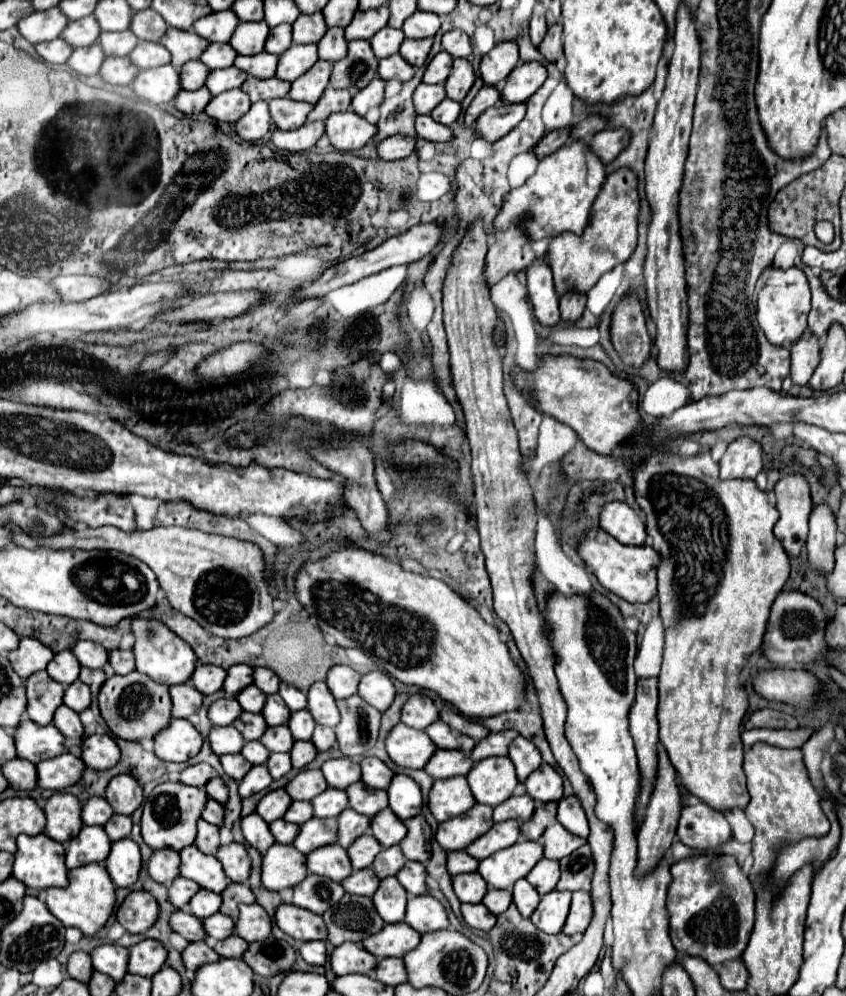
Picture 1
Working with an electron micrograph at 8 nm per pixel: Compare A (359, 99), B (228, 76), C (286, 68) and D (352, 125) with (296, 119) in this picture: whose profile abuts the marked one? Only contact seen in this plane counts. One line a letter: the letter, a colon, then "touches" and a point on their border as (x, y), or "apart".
A: apart
B: apart
C: apart
D: apart

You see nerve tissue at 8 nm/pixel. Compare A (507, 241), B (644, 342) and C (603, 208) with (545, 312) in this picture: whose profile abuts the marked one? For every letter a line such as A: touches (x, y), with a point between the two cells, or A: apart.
A: touches (529, 265)
B: apart
C: touches (552, 275)

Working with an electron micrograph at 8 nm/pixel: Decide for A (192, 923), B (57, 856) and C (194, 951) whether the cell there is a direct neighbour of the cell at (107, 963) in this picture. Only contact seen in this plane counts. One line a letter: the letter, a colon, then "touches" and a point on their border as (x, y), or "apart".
A: apart
B: apart
C: apart

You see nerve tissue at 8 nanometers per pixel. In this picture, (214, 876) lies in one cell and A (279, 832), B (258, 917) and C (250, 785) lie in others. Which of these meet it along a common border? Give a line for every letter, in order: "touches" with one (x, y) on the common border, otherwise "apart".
A: apart
B: apart
C: apart

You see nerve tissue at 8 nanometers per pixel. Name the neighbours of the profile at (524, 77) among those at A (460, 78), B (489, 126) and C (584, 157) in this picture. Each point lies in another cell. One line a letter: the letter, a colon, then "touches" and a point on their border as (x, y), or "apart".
A: apart
B: touches (513, 103)
C: apart

